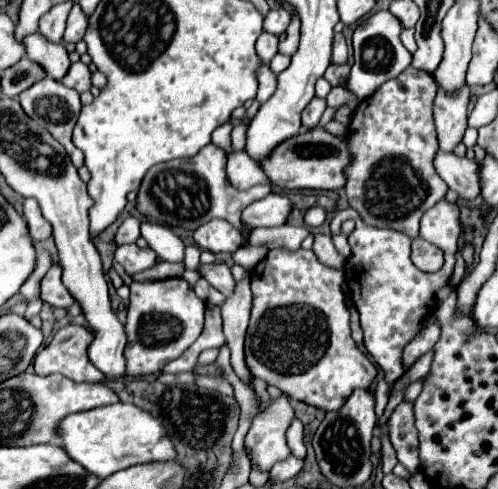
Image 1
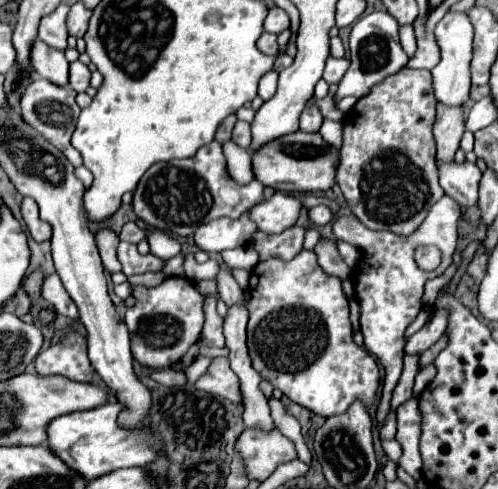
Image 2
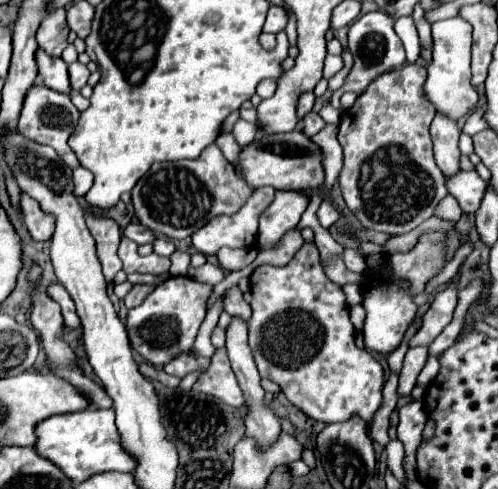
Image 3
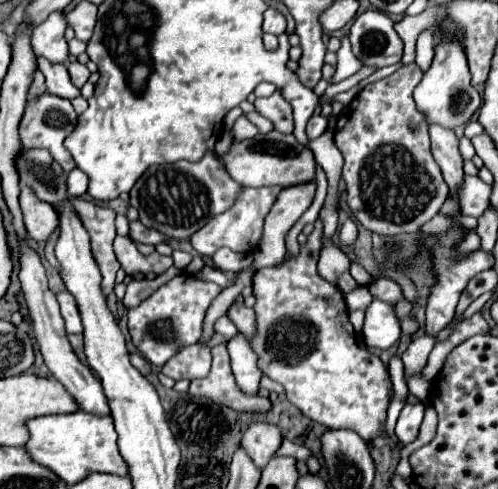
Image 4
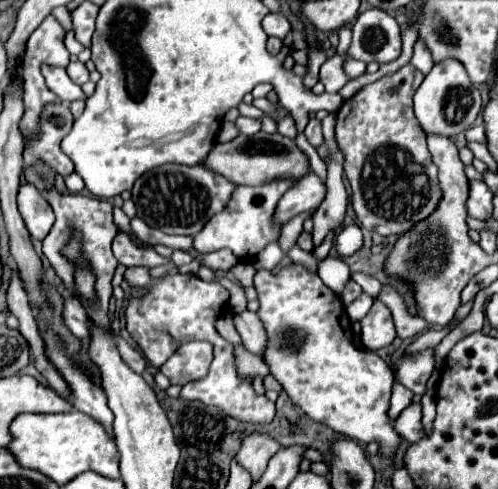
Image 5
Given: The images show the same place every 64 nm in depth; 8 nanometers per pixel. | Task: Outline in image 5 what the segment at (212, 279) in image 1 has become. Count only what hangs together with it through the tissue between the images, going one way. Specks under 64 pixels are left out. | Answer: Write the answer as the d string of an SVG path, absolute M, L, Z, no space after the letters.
M246 310L240 314L234 314L234 326L236 326L238 334L242 336L242 344L250 352L256 352L258 356L262 356L262 350L266 344L266 332L264 332L256 312Z

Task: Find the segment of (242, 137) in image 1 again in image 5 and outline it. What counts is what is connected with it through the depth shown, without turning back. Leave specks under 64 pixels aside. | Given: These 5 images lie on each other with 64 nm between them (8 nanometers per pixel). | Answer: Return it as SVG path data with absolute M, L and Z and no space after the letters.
M240 116L240 118L236 120L236 128L238 128L238 132L240 132L240 134L244 134L244 136L252 136L252 134L260 132L260 122L258 122L258 120L254 120L254 118Z

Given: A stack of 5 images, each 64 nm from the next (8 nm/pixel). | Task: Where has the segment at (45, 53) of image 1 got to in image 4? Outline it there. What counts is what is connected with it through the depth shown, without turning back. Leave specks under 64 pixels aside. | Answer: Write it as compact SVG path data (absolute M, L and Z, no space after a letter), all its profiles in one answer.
M40 58L38 70L44 74L46 88L50 94L56 94L56 96L68 98L68 100L80 96L80 90L70 82L70 76L68 76L68 70L64 64L52 64L46 58Z

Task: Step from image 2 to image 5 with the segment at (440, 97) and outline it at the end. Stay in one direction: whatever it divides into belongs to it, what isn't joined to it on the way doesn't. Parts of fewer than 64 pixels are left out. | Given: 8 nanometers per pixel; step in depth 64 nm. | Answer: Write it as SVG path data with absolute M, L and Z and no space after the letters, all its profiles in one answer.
M446 58L436 62L424 82L418 86L414 94L414 112L428 134L440 132L442 136L456 136L474 124L476 116L482 112L482 98L478 88L470 84L462 62L456 58Z

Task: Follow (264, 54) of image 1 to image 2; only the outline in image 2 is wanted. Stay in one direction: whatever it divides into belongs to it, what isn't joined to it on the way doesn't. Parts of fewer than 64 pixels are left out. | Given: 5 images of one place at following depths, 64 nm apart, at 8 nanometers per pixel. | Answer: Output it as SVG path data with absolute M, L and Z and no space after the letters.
M264 32L264 34L258 38L256 46L258 46L258 50L260 50L262 54L266 54L266 56L276 56L276 54L278 54L278 42L276 42L276 36L274 36L274 34Z

